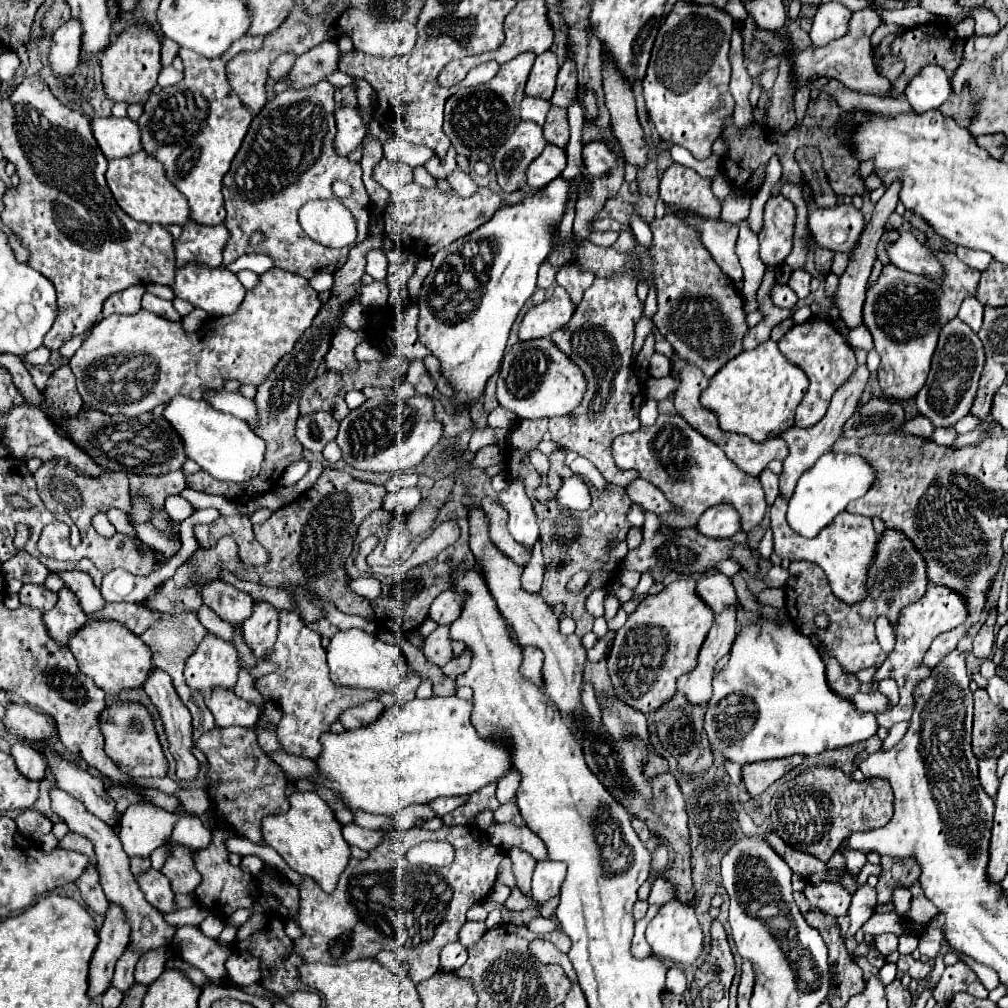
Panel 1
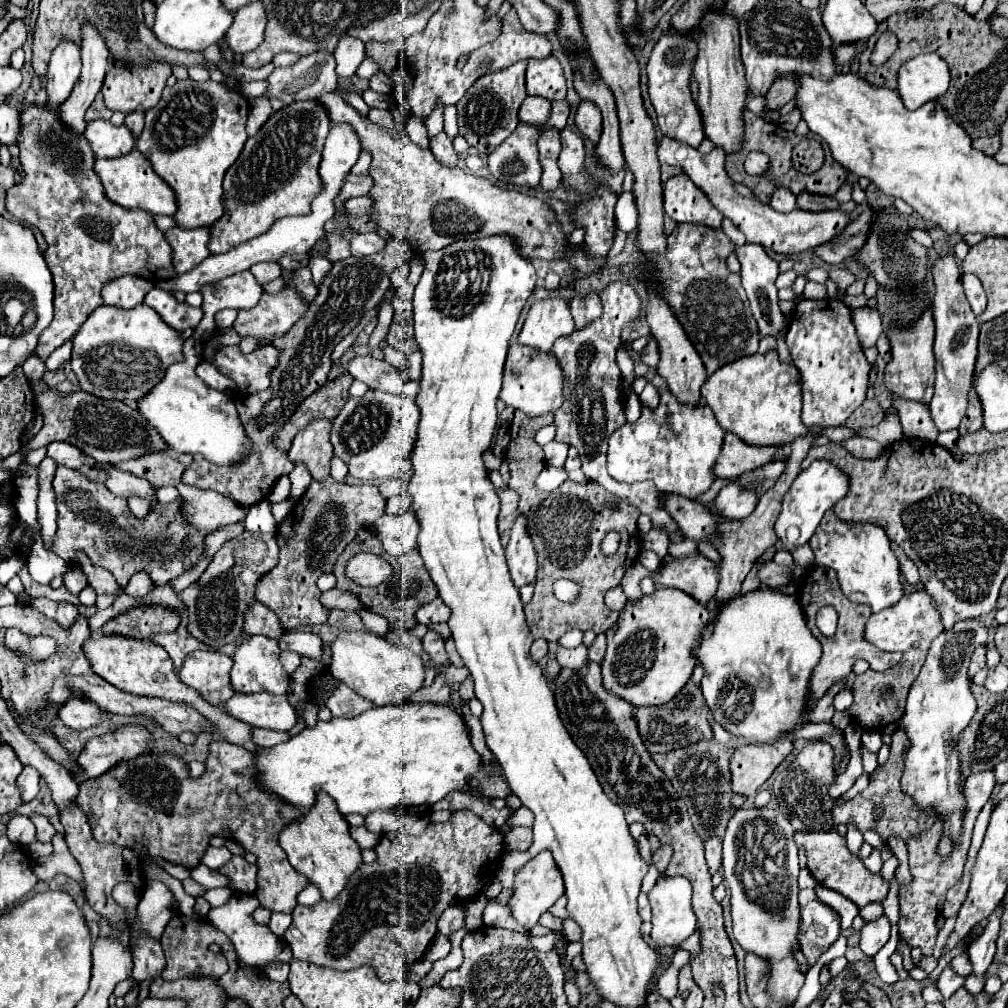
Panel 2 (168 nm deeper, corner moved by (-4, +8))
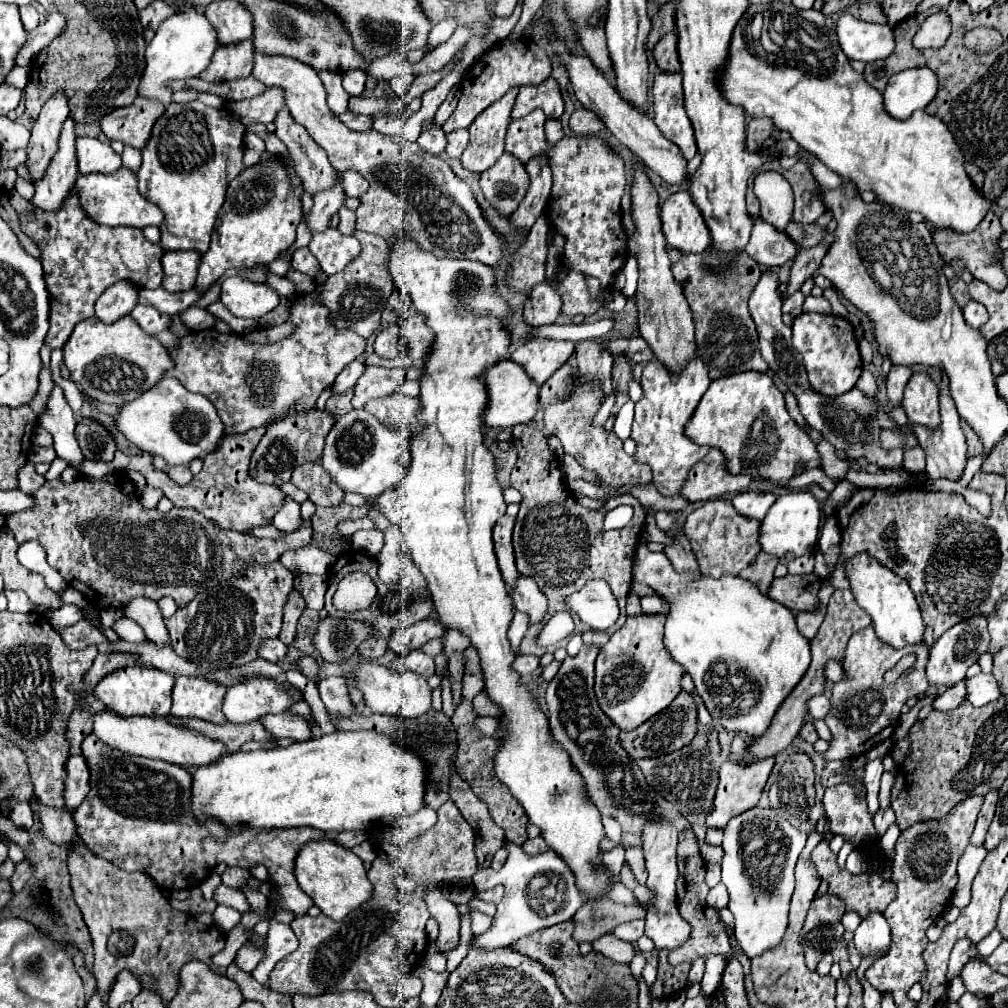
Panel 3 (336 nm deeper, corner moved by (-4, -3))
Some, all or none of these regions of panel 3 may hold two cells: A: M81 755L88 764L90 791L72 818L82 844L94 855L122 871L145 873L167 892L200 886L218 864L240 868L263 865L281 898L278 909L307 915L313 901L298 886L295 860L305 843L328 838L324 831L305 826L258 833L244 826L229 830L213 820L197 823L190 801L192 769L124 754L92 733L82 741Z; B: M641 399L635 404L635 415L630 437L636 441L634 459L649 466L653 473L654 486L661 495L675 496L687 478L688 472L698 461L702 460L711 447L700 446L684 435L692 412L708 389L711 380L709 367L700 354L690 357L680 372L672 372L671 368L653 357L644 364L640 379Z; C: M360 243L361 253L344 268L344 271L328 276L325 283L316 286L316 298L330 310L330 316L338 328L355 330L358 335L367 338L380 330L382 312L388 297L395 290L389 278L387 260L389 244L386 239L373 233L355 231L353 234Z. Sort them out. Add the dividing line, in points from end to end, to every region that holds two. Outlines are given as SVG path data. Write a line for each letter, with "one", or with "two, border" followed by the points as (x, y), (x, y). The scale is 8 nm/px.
A: one
B: one
C: one

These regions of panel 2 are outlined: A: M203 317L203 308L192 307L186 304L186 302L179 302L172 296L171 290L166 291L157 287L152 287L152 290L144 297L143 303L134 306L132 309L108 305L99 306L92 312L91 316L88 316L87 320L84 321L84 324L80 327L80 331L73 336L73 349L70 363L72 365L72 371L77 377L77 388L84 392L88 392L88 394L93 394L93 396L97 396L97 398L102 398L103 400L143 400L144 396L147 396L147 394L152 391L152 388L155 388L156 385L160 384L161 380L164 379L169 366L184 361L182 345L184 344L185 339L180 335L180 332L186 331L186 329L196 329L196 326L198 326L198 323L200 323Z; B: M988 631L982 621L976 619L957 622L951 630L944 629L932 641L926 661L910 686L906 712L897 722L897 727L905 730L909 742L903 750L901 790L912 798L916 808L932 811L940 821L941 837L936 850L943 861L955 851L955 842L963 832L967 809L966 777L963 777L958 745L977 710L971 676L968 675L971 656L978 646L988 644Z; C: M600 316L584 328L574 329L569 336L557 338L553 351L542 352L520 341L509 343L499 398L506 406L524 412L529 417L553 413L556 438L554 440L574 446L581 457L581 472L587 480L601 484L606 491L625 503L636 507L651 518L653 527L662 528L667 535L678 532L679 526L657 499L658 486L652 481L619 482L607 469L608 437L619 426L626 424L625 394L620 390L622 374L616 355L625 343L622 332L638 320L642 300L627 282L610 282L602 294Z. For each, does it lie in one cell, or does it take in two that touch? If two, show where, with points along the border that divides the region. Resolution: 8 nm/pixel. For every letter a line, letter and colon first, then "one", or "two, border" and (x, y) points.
A: two, border (143, 303), (151, 307), (166, 323), (179, 333)
B: one
C: two, border (553, 351), (564, 372), (564, 382), (562, 390), (563, 401), (552, 412)

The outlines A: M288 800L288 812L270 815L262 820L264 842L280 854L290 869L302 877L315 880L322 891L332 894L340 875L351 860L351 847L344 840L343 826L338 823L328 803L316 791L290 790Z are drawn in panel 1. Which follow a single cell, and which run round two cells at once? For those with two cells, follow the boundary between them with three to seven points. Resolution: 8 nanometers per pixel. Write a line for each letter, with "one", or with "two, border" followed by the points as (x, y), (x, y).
A: one

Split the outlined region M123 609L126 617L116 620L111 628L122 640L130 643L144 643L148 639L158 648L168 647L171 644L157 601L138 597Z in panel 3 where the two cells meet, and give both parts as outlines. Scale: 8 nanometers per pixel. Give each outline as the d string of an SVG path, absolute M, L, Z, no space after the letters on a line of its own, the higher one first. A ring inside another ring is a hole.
M138 597L130 601L123 609L125 618L132 619L138 626L141 626L146 639L153 645L164 648L171 644L165 620L160 613L157 601L152 601L147 597Z
M118 619L111 629L116 631L122 640L130 641L130 643L144 643L146 641L146 635L142 627L138 626L132 619Z

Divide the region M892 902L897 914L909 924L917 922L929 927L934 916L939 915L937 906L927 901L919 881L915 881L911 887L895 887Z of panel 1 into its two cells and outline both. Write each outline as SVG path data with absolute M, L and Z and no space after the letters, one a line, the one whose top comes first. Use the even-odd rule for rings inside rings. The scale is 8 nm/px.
M915 881L909 889L911 892L911 908L903 919L909 924L917 922L922 926L929 927L934 916L939 915L937 906L934 906L932 901L927 901L919 881Z
M895 887L895 891L892 893L892 902L897 914L905 917L907 911L911 908L911 892L909 887Z

